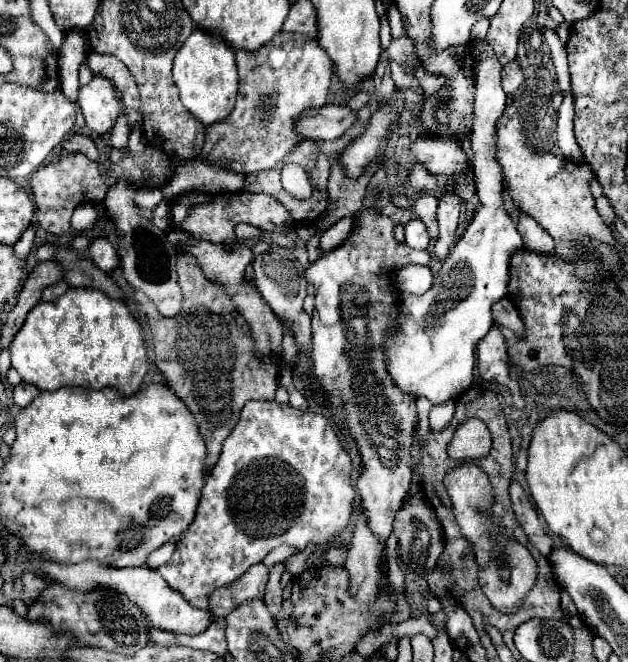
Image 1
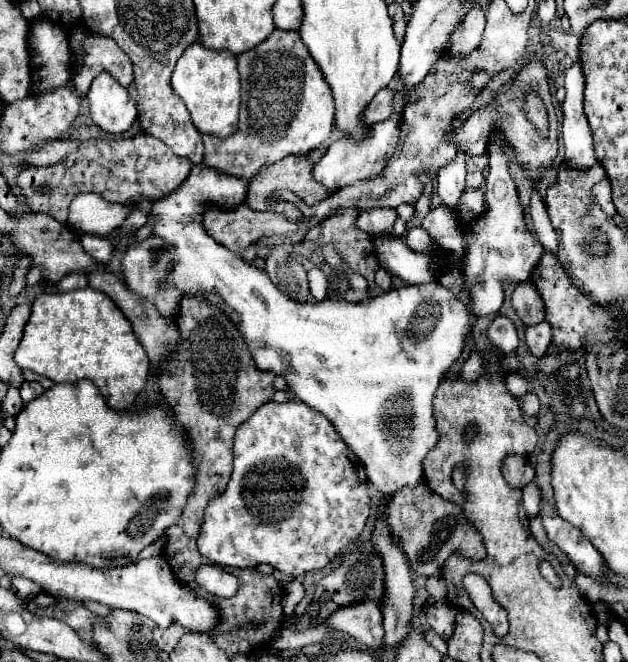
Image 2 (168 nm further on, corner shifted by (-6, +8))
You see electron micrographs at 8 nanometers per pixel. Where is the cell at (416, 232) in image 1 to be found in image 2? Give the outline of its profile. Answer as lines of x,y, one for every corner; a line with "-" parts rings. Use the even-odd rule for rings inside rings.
412,227
412,229
406,233
406,245
408,245
410,249
414,249
416,253
418,253
418,251
424,253
426,249
430,249
432,239
430,239
430,235
428,235
422,227

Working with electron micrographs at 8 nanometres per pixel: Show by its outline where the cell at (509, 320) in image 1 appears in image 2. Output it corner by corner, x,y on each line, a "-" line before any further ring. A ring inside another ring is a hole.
546,321
526,327
526,343
528,343
532,355
544,357
550,343
552,343
552,327

